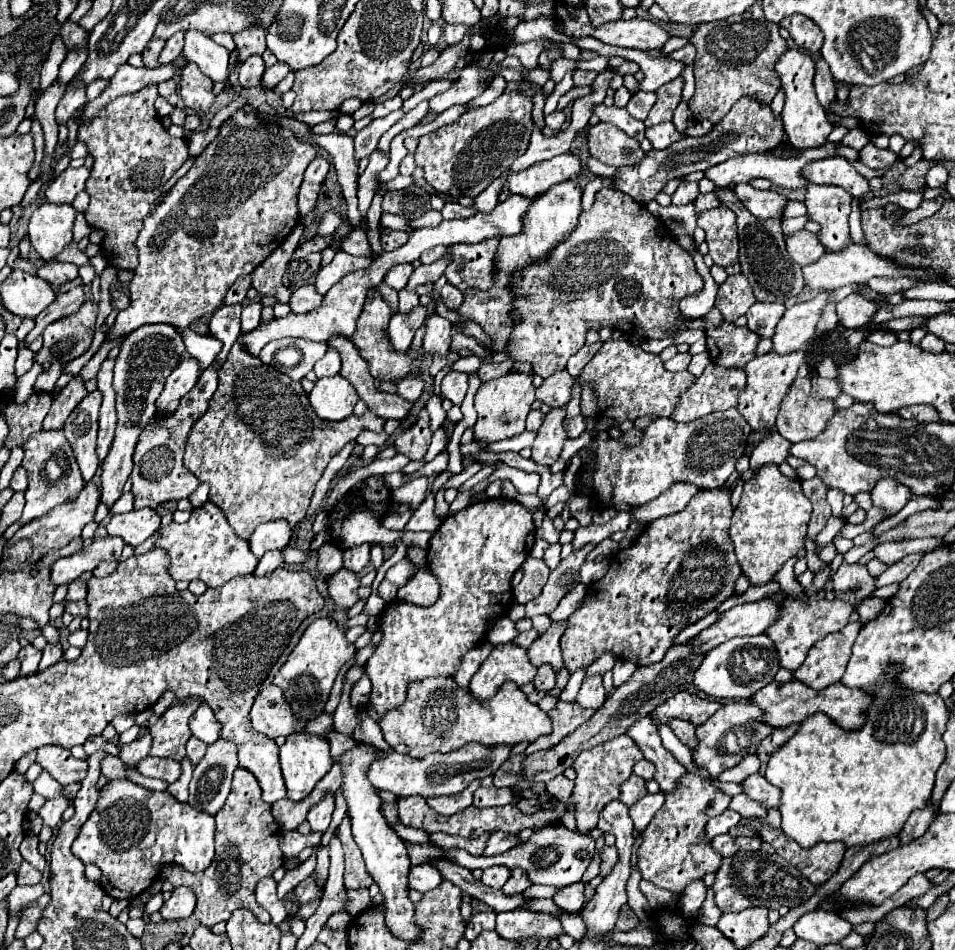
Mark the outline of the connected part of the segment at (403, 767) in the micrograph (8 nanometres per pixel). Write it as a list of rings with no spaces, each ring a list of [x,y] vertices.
[[[467,744],[455,752],[447,752],[447,754],[429,754],[425,758],[409,758],[409,754],[397,754],[395,750],[391,750],[385,758],[381,760],[375,760],[367,772],[367,778],[369,782],[377,788],[377,790],[387,790],[387,792],[393,792],[395,796],[423,796],[423,798],[437,798],[437,796],[453,796],[453,794],[459,794],[467,788],[467,784],[475,778],[485,778],[489,774],[493,774],[507,758],[509,758],[509,750],[511,746],[497,746],[495,750],[493,748],[485,748],[481,744]]]

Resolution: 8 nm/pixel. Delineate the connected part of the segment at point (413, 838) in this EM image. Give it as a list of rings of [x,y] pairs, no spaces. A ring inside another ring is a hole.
[[[563,824],[545,826],[545,828],[537,830],[537,832],[533,832],[533,836],[527,842],[507,850],[501,856],[491,856],[491,858],[487,858],[487,856],[475,858],[475,856],[467,854],[461,848],[441,848],[441,846],[431,842],[431,838],[429,838],[429,834],[425,830],[415,830],[415,828],[409,828],[409,826],[397,826],[397,828],[393,826],[393,830],[407,842],[419,842],[419,844],[429,844],[429,846],[439,848],[449,860],[455,860],[455,864],[461,864],[461,866],[465,866],[469,870],[475,870],[475,868],[485,870],[485,868],[489,868],[493,864],[505,864],[509,868],[527,870],[527,876],[531,878],[531,884],[547,884],[547,886],[555,886],[555,888],[565,888],[569,884],[581,882],[581,878],[583,878],[583,874],[585,874],[585,870],[591,864],[593,854],[595,854],[595,840],[589,834],[571,832]]]

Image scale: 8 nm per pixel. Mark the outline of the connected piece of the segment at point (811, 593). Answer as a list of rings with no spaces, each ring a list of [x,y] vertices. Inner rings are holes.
[[[829,568],[823,570],[823,572],[819,572],[819,574],[815,574],[813,586],[805,588],[805,592],[809,596],[809,604],[803,604],[801,600],[797,600],[793,596],[787,596],[787,600],[783,602],[783,614],[781,614],[781,618],[765,632],[773,640],[775,648],[779,650],[779,664],[783,668],[787,668],[787,670],[797,670],[803,664],[803,660],[807,658],[809,648],[817,640],[825,638],[827,634],[839,632],[847,624],[849,614],[853,612],[853,606],[847,604],[847,602],[843,602],[843,600],[817,600],[815,598],[815,592],[825,586],[827,576],[829,576]]]

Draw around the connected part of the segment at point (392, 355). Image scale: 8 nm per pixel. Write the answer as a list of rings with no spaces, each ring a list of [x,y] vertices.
[[[375,287],[371,288],[369,292],[367,292],[365,304],[363,306],[363,310],[357,320],[357,334],[353,334],[353,342],[355,342],[355,346],[359,348],[359,352],[361,352],[361,356],[369,362],[369,370],[371,370],[371,376],[373,378],[379,378],[379,380],[397,380],[397,378],[403,378],[407,372],[411,372],[413,370],[413,354],[399,354],[399,352],[395,352],[393,350],[393,346],[391,346],[391,342],[387,340],[381,340],[381,330],[383,328],[387,328],[387,322],[389,322],[389,318],[391,318],[391,310],[389,310],[389,306],[383,302],[383,298],[379,292],[375,290]]]

